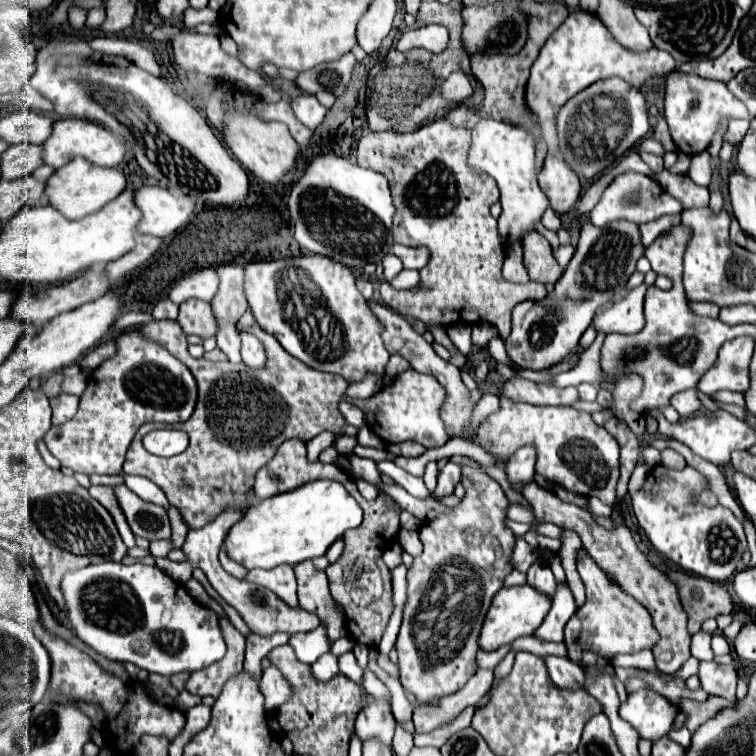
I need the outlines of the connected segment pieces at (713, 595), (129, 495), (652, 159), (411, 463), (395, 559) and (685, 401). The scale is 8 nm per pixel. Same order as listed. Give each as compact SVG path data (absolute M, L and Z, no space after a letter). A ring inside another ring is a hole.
M668 570L666 576L672 578L678 588L680 602L688 614L690 634L696 634L706 618L730 614L734 610L734 600L724 586L682 570Z
M124 484L116 486L114 490L134 536L142 536L148 540L170 538L170 520L162 506L140 500Z
M642 152L640 156L642 156L642 160L644 160L644 162L650 166L650 170L652 170L654 174L658 174L660 170L664 170L662 156L656 156L656 154L646 154L646 152Z
M428 450L426 454L416 456L416 458L398 456L398 458L394 458L393 462L396 466L400 466L400 468L408 470L410 474L414 474L414 476L422 476L422 474L424 474L424 466L426 466L426 462L428 462L430 458L438 458L438 452L436 452L436 450Z
M392 544L386 552L384 552L384 562L386 562L386 566L392 570L392 568L396 568L396 566L400 566L402 564L402 546L400 544Z
M692 388L692 390L686 390L686 392L678 392L672 398L672 406L678 410L678 414L682 418L690 418L692 414L700 412L702 410L702 402L698 398L698 390Z

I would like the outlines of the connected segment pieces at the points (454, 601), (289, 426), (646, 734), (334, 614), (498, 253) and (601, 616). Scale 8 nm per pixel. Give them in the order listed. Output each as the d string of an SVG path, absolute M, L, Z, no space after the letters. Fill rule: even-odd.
M462 466L466 496L450 514L424 522L422 556L408 572L408 604L396 640L400 682L418 702L432 702L458 692L476 672L478 634L494 594L512 572L508 556L516 536L504 526L508 498L500 484L474 466Z
M188 300L180 304L180 314L176 320L152 320L146 326L142 326L142 332L160 342L168 352L172 352L180 362L188 366L188 370L194 370L194 378L198 388L198 402L192 418L188 422L178 424L144 424L126 454L124 462L124 474L144 476L152 480L156 486L160 486L170 500L174 508L182 514L182 520L190 530L196 530L204 524L208 524L216 514L224 512L226 508L244 508L246 494L254 486L256 472L266 466L278 446L288 438L298 440L312 440L324 430L336 430L340 432L344 428L344 418L338 412L338 402L342 400L342 394L346 392L348 382L340 378L340 374L324 374L320 370L314 370L288 354L280 342L264 332L260 326L252 326L252 334L260 336L264 342L267 362L261 370L248 370L244 362L232 364L232 362L210 362L204 358L192 358L188 354L186 346L186 334L198 334L198 336L216 336L216 318L212 314L212 308L208 302L202 300ZM259 381L268 381L271 389L278 396L268 396L266 390L260 390ZM200 390L208 390L208 394L266 394L266 396L228 396L228 402L224 406L224 414L218 414L218 422L214 416L214 396L200 396ZM156 428L178 428L186 430L190 436L188 448L172 458L158 458L150 454L142 446L144 434Z
M640 690L620 704L620 716L630 722L642 738L658 740L674 728L678 708L654 690Z
M310 560L300 562L294 570L296 570L296 580L298 580L300 608L314 612L322 620L330 642L336 642L340 636L346 636L346 622L334 598L330 596L326 572L316 570Z
M436 120L422 126L416 132L400 134L394 130L384 132L362 132L358 142L358 164L362 168L372 168L384 174L392 188L392 198L396 206L392 236L394 242L404 246L418 246L428 248L430 260L420 270L420 286L412 290L396 290L388 282L380 284L382 300L402 316L418 318L426 324L428 330L432 326L452 326L458 322L490 322L498 328L500 338L506 340L510 334L510 316L518 302L524 300L544 300L546 286L538 282L528 284L512 284L502 278L502 260L504 248L498 238L496 218L490 214L490 206L498 202L498 186L488 178L488 174L472 174L468 166L468 146L470 146L470 132L460 126L452 126L448 120Z
M584 556L578 560L578 572L586 586L586 604L576 610L564 630L564 642L568 646L568 658L586 670L594 670L606 666L614 654L630 654L642 648L652 648L658 640L658 632L652 626L652 618L648 610L612 584L606 574L592 562L592 558Z

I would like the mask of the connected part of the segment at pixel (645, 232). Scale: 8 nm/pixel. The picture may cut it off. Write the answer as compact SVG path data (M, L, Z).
M680 214L662 216L662 218L654 220L654 222L642 224L642 226L640 226L640 232L642 232L642 242L644 242L644 246L650 246L650 244L658 238L658 234L662 234L662 232L666 232L666 230L670 230L672 226L678 226L678 224L680 224Z

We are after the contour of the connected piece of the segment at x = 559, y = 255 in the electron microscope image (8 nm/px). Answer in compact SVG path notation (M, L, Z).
M560 246L558 250L554 250L554 258L556 258L556 262L564 268L564 266L568 266L568 262L570 262L574 251L575 248L572 248L572 246Z

